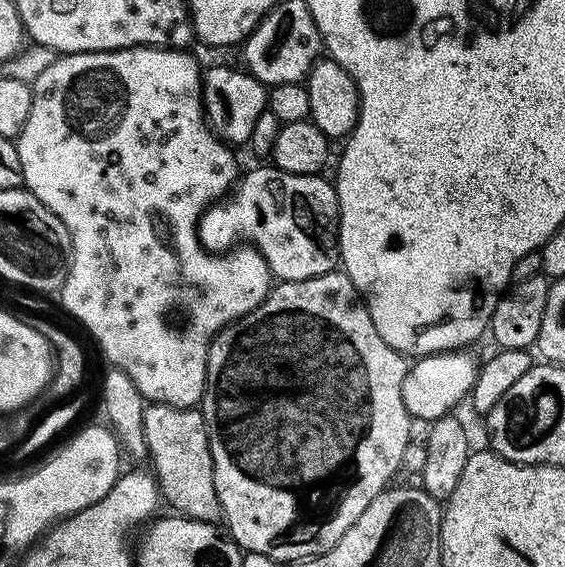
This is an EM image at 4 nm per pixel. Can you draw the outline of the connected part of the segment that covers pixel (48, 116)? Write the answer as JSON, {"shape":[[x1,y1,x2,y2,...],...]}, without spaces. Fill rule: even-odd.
{"shape":[[133,46,127,50,58,56,55,63,45,68,32,83,32,112,28,112,28,124,24,124,16,139,25,189,31,190,36,200,40,200,40,204,48,207,58,217,60,224,68,228,70,271,60,291,63,308,98,341,107,363,128,374,147,403,170,405,178,409,194,408,201,403,202,393,206,390,206,361,212,339,224,327,232,325,236,319,255,310,270,295,272,289,270,269,256,247,239,244,225,252,211,252,205,250,202,241,198,239,198,221,202,219,202,213,231,193,240,169,238,170,238,162,234,159,235,151,210,129,204,117,203,71,198,70,197,60,186,53,190,52,182,48],[173,310,182,313,183,322,179,326,170,322,169,314]]}

